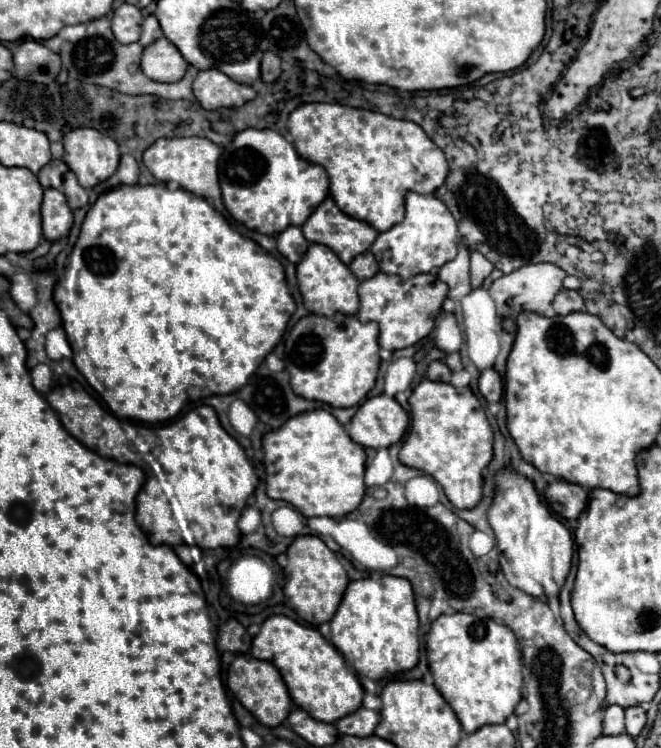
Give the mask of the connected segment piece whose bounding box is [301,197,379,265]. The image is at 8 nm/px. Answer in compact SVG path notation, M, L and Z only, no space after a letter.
M327 197L327 199L311 213L311 217L303 223L301 229L303 229L303 235L307 237L307 241L327 245L329 249L333 249L333 251L337 253L337 257L339 257L345 265L349 265L357 255L365 253L365 251L373 245L375 237L379 235L379 231L377 231L377 229L371 229L369 223L345 215L345 213L335 205L335 201L333 201L331 197Z

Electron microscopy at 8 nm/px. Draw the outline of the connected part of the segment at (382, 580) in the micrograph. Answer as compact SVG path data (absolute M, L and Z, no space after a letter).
M369 575L365 579L349 581L343 601L329 623L331 643L359 675L379 681L417 665L419 619L409 579L395 575Z

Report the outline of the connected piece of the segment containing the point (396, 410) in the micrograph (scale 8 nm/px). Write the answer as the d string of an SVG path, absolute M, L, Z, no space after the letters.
M385 393L367 399L353 419L347 423L349 437L363 447L391 447L401 441L409 427L409 415L405 409Z

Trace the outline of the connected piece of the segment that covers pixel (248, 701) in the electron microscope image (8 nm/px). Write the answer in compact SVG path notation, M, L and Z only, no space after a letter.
M243 653L243 655L235 657L235 661L231 663L227 675L229 675L227 677L227 687L231 689L231 693L263 725L277 727L285 721L287 713L291 711L291 697L289 697L289 691L285 687L285 681L283 681L281 673L275 669L275 665L271 661L261 661L261 659L251 657L251 653Z

